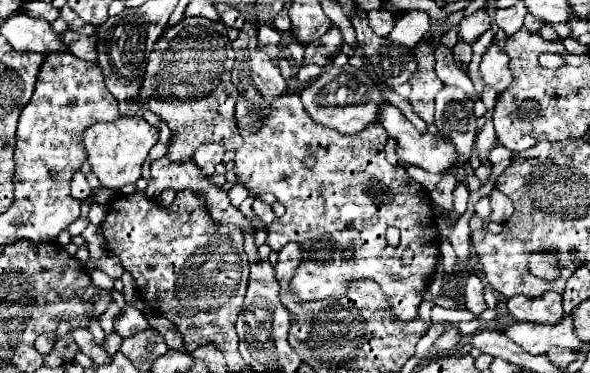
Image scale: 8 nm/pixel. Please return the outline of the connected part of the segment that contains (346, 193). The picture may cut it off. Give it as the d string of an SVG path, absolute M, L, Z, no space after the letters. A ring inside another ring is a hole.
M282 94L274 102L270 116L264 120L258 132L240 128L240 134L244 138L244 144L240 150L236 150L234 158L234 174L238 176L238 182L256 194L272 192L278 198L278 202L286 206L286 216L274 220L268 226L266 244L276 252L288 242L296 242L302 248L302 262L296 268L296 280L290 282L298 298L302 302L322 300L328 296L340 298L344 294L346 282L370 278L386 294L394 322L408 324L416 320L418 306L422 302L422 292L430 286L436 274L440 256L440 232L434 224L432 200L428 192L408 176L406 168L386 162L384 156L384 146L388 140L386 132L382 132L378 124L368 124L354 136L342 136L330 128L314 124L314 120L310 120L306 110L302 108L298 94ZM310 154L314 154L316 162L312 168L306 168L304 160ZM388 226L400 228L402 244L398 248L386 244L384 234ZM406 246L410 246L418 254L422 252L422 256L414 256L408 266L402 264L402 250ZM344 252L350 252L352 258L344 258Z

